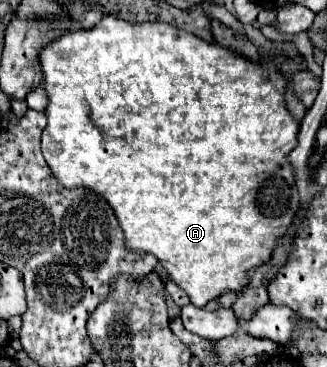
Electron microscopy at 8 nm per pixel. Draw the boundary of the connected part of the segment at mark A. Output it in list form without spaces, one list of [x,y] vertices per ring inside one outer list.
[[[102,18],[98,26],[90,30],[74,30],[60,36],[40,54],[40,66],[44,72],[44,86],[48,92],[48,126],[42,132],[42,152],[52,168],[52,174],[66,188],[90,188],[100,192],[118,216],[124,230],[126,244],[130,250],[150,252],[164,266],[166,274],[188,292],[194,306],[204,308],[210,300],[232,290],[238,292],[248,282],[248,272],[270,260],[274,246],[286,234],[292,224],[300,194],[296,188],[294,168],[288,162],[288,152],[298,144],[300,122],[288,112],[284,102],[284,92],[288,80],[272,64],[254,64],[242,54],[224,48],[220,44],[210,44],[190,32],[156,22],[156,24],[130,24],[122,18]]]

